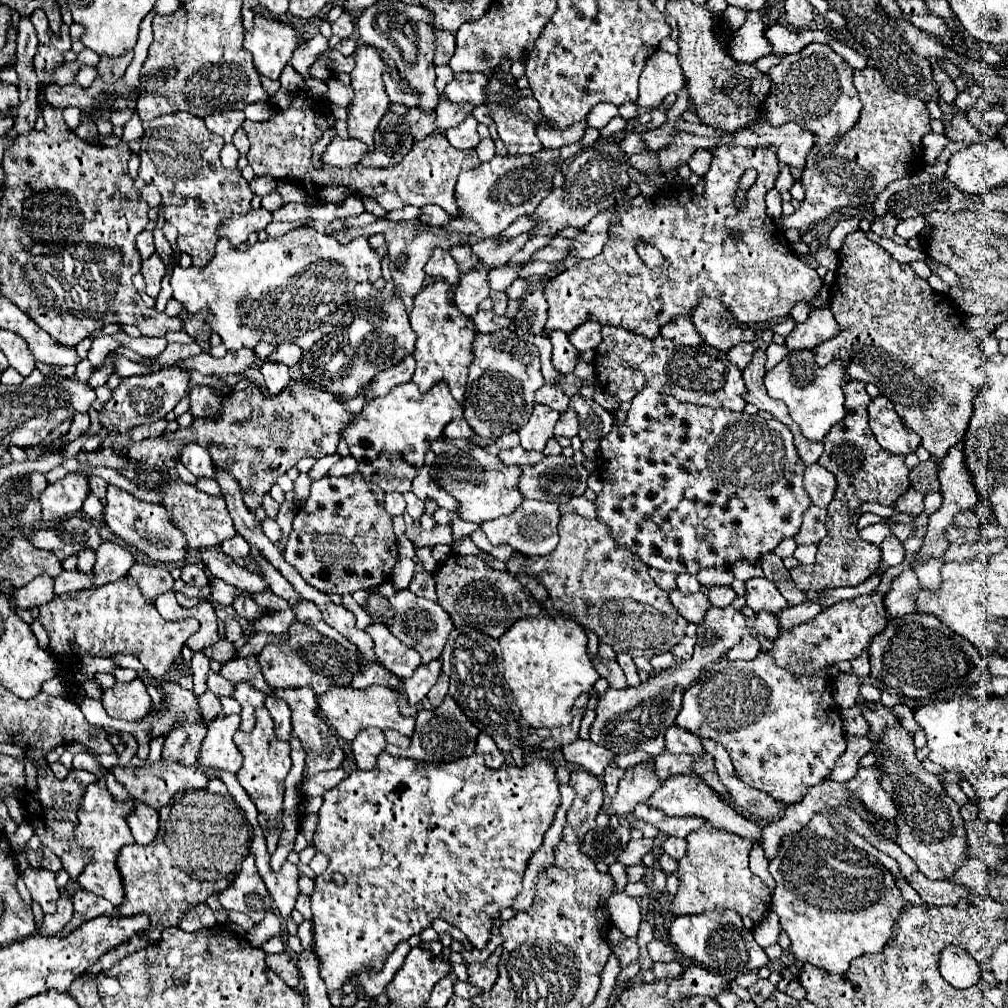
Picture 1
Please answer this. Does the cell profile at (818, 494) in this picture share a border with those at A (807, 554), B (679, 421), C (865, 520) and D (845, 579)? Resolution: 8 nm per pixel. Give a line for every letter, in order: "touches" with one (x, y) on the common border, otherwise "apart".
A: apart
B: touches (803, 487)
C: apart
D: touches (835, 481)

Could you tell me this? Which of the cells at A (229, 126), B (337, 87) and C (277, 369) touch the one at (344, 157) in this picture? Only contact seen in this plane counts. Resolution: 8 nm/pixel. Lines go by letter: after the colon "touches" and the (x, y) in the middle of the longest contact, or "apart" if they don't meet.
A: apart
B: apart
C: apart

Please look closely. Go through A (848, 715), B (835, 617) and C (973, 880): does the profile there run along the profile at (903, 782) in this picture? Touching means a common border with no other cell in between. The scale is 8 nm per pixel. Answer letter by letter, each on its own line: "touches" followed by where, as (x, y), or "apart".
A: touches (865, 718)
B: apart
C: touches (957, 866)

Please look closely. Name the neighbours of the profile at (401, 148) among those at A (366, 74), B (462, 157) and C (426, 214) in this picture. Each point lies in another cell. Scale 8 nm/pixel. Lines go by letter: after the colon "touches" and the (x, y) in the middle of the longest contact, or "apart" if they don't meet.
A: touches (375, 132)
B: touches (389, 166)
C: apart

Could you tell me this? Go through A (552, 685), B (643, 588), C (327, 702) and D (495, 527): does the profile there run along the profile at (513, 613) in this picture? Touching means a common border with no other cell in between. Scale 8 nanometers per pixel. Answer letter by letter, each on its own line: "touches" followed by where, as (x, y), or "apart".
A: touches (516, 621)
B: touches (511, 574)
C: apart
D: apart

